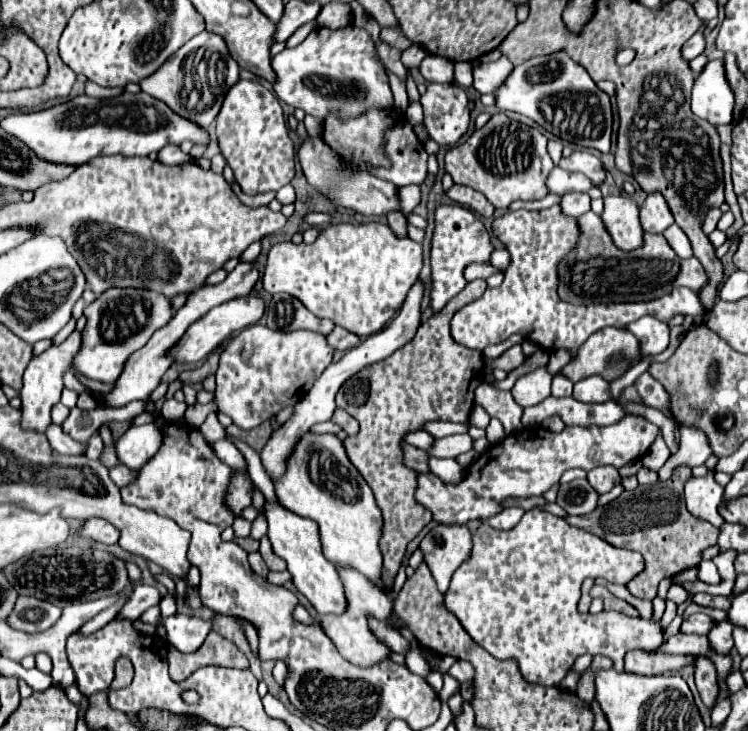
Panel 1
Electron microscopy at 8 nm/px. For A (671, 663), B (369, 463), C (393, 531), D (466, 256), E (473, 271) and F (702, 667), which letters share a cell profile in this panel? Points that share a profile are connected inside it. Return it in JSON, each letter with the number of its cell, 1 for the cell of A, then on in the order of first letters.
{"A":1,"B":2,"C":2,"D":3,"E":4,"F":5}

